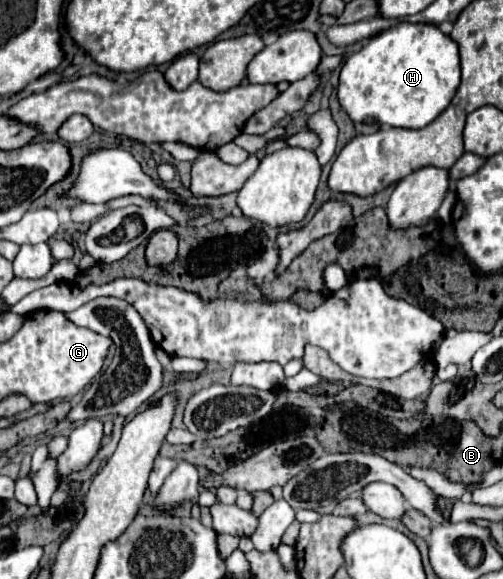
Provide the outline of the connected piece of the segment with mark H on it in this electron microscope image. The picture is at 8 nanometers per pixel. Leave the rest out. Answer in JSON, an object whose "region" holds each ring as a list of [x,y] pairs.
{"region":[[[398,23],[388,31],[368,39],[358,53],[352,53],[342,71],[338,85],[338,101],[352,121],[376,121],[380,125],[422,129],[432,123],[452,101],[460,85],[460,53],[450,35],[442,33],[432,23]]]}

